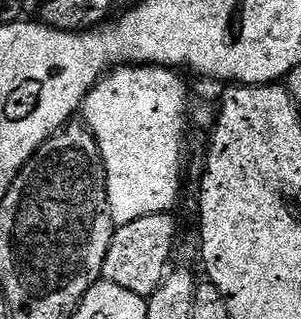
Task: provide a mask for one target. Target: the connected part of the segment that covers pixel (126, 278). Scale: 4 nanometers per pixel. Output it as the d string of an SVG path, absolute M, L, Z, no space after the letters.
M158 213L145 215L141 219L133 219L133 223L118 226L105 255L102 280L117 283L117 287L125 287L125 291L133 291L142 297L151 297L157 287L161 287L163 278L169 272L167 260L175 249L173 218L171 213Z

